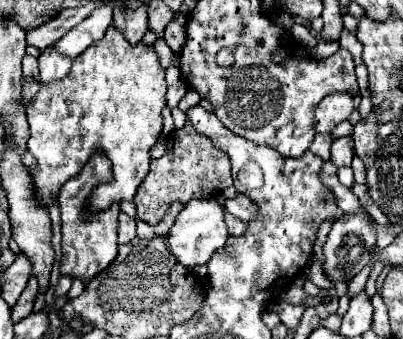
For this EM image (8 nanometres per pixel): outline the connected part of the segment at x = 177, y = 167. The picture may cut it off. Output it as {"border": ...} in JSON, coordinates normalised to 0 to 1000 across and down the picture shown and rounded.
{"border":[[[462,357],[452,381],[427,386],[412,428],[417,445],[397,469],[377,469],[372,510],[333,581],[337,640],[367,664],[397,658],[427,593],[467,599],[471,587],[541,581],[561,552],[576,546],[566,463],[556,463],[556,451],[546,451],[546,440],[536,440],[516,404],[496,398],[471,357]]]}

